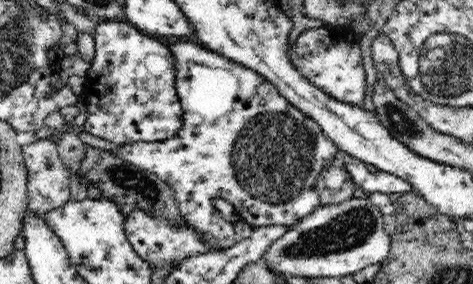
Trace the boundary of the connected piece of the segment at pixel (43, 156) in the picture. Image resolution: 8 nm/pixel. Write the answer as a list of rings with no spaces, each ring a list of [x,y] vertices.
[[[39,139],[33,143],[22,146],[22,154],[28,169],[28,210],[37,214],[46,214],[70,201],[69,180],[71,169],[65,167],[58,153],[56,139]]]

